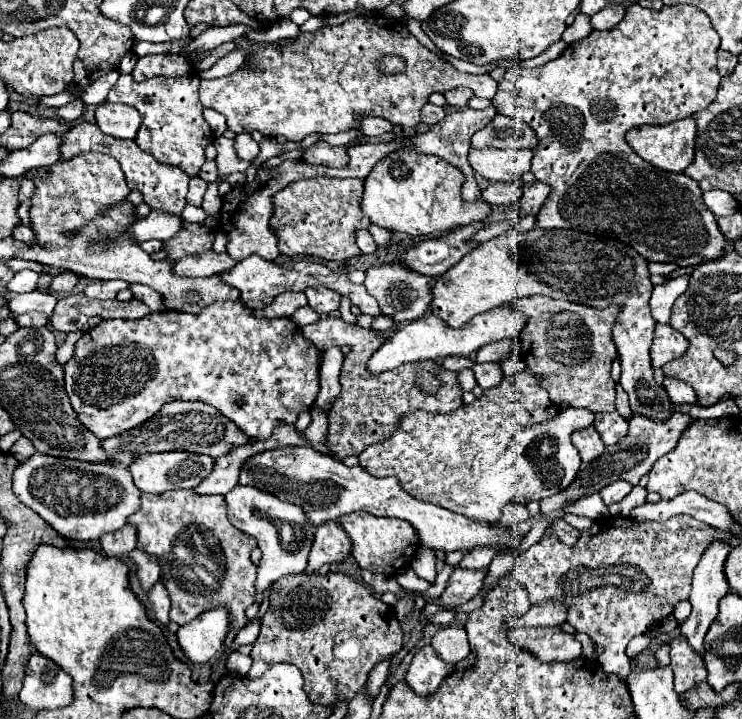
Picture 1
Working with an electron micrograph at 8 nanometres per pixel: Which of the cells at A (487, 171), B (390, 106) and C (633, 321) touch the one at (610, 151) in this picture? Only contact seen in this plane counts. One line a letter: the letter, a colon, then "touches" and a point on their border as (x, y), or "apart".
A: touches (531, 159)
B: touches (496, 91)
C: touches (597, 235)

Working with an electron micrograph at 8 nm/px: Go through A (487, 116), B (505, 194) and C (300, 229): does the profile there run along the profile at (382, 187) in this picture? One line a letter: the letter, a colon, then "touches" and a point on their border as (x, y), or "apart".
A: touches (450, 164)
B: touches (486, 201)
C: touches (361, 207)

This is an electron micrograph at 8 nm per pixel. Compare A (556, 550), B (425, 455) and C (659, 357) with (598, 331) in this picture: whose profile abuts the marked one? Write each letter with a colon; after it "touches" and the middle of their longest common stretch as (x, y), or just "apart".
A: apart
B: touches (542, 387)
C: apart

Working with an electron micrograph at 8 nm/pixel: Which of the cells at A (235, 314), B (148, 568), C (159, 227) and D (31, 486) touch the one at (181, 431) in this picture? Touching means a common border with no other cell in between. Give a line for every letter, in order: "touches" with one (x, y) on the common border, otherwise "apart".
A: touches (184, 400)
B: apart
C: apart
D: touches (118, 465)

